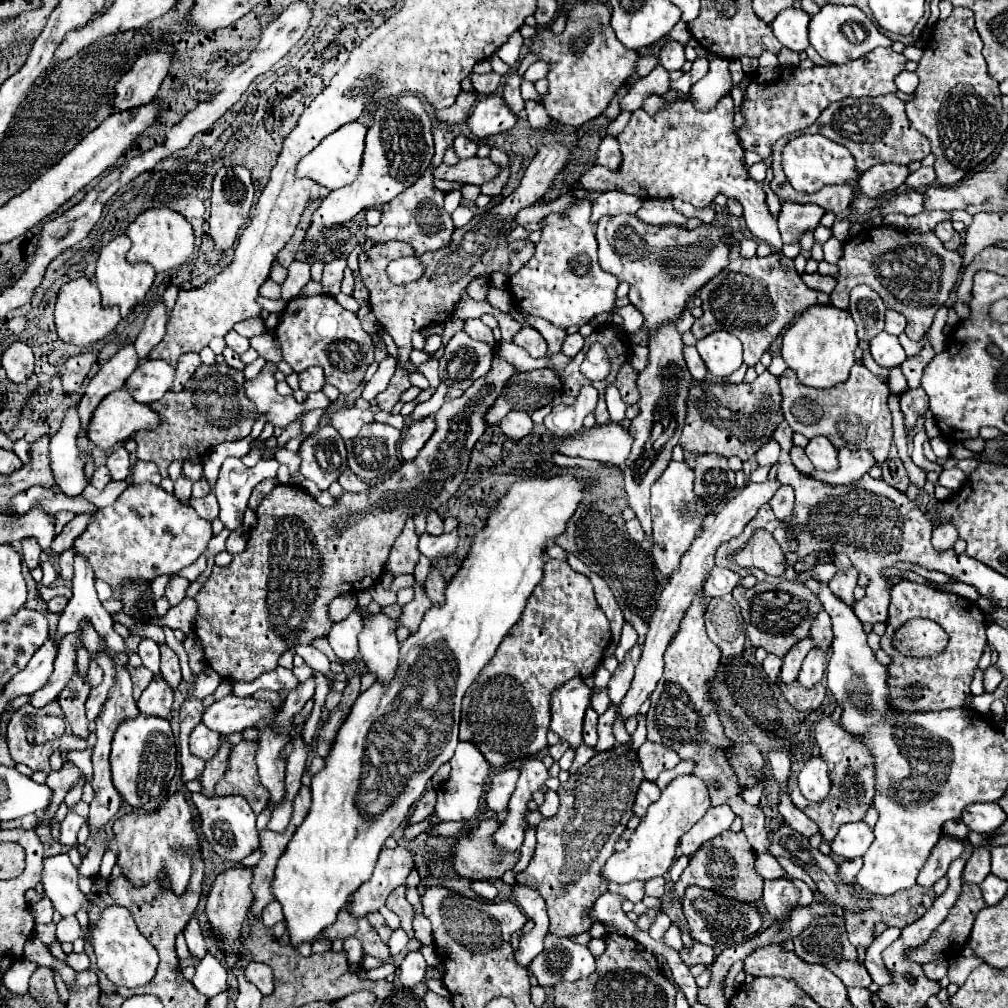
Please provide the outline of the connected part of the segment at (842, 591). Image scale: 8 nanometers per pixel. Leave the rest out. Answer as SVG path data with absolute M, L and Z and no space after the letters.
M851 565L849 569L837 571L837 575L831 579L831 591L835 591L835 595L839 595L839 599L843 599L845 603L855 605L855 597L853 597L853 589L857 585L857 569Z

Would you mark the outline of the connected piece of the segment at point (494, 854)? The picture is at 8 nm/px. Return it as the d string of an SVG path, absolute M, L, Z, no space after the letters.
M485 817L479 821L479 825L473 829L473 833L463 833L459 835L453 851L451 851L451 859L453 859L453 869L457 875L471 879L471 881L489 881L489 879L501 879L505 871L513 869L513 865L519 861L519 853L503 853L495 847L493 841L493 833L501 827L501 821L493 819L493 817Z

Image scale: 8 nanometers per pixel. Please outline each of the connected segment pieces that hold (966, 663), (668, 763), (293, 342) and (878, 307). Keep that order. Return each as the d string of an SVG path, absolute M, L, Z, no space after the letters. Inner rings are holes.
M901 579L891 591L887 633L881 637L881 649L895 657L889 665L891 671L891 705L903 711L945 711L961 707L965 697L969 697L969 683L973 671L981 659L985 639L985 613L975 601L963 599L955 593L943 593L927 585L919 585ZM909 619L931 619L949 635L949 643L943 653L935 657L911 657L895 649L895 629Z
M645 741L637 749L637 759L639 759L639 767L643 769L643 777L647 781L655 781L661 771L673 769L681 761L679 755L675 755L675 751L651 741Z
M299 295L291 299L283 309L281 323L275 327L275 335L283 349L283 359L295 373L319 365L325 371L327 383L335 385L343 395L351 395L363 383L365 371L373 363L371 337L361 329L357 315L343 309L329 295Z
M857 285L851 291L849 311L853 315L853 321L857 323L857 337L861 341L871 341L877 333L883 331L883 317L885 317L885 305L877 291L873 291L867 285Z

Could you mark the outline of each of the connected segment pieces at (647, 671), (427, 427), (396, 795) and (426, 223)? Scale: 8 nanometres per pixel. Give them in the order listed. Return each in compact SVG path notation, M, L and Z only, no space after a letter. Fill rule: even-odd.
M765 481L765 483L749 483L747 487L743 487L743 491L731 499L713 519L713 523L703 529L703 533L699 535L699 539L695 539L695 543L691 545L691 551L683 557L683 563L679 567L679 571L675 571L675 575L671 577L671 581L663 587L663 591L659 593L657 601L655 601L655 611L649 619L649 631L647 631L647 639L643 643L643 655L635 667L635 677L631 681L631 689L627 691L627 695L623 697L621 705L619 705L619 713L621 713L621 719L627 721L629 717L635 717L639 707L643 705L643 701L649 699L649 695L655 691L657 687L657 681L661 679L663 675L663 653L669 645L669 639L671 635L675 633L675 629L679 627L681 619L685 617L685 611L689 609L689 605L693 603L693 599L703 591L703 583L709 575L709 571L715 567L715 553L717 553L717 547L733 537L737 537L743 527L747 525L747 521L751 521L757 513L757 509L763 505L763 503L769 503L773 491L779 489L779 481Z
M423 419L423 421L413 421L411 427L407 429L401 447L399 447L399 457L403 461L413 461L417 453L423 449L423 445L429 441L429 437L435 431L435 421L433 419Z
M569 471L551 477L515 481L507 493L497 499L485 527L471 537L469 551L461 561L459 571L445 585L443 605L433 605L425 613L419 629L399 643L399 667L389 687L387 683L377 681L353 703L351 713L331 743L325 767L311 779L311 809L305 821L297 827L275 869L273 893L283 905L293 947L299 947L303 941L313 941L327 925L335 923L339 909L349 903L357 887L371 877L383 841L407 819L409 807L423 795L425 789L417 787L425 787L433 773L451 759L459 743L459 713L465 691L495 655L509 629L519 621L529 595L543 579L547 543L565 533L567 521L583 501L585 491L589 491L591 485L597 485L597 481L599 477L595 475L579 477ZM411 685L423 689L419 707L409 701Z
M435 127L433 135L435 135L433 165L427 169L427 173L415 185L411 185L401 195L397 195L393 201L383 205L383 209L381 209L381 223L375 225L375 227L367 227L367 239L371 239L373 243L403 241L403 243L409 243L417 251L417 255L423 255L425 251L441 249L441 247L445 247L451 241L451 235L453 235L455 227L453 227L453 221L451 221L449 213L443 209L445 193L433 189L431 169L435 167L435 163L443 161L443 153L453 143L455 133L451 131L451 127Z

